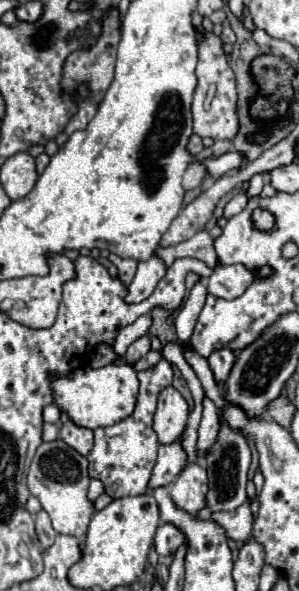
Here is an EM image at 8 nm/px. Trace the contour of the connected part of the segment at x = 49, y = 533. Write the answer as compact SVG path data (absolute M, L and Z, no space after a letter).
M40 510L34 514L34 520L36 520L36 534L38 534L38 540L42 544L42 548L48 548L48 544L52 544L52 540L56 538L56 532L50 524L50 516Z

